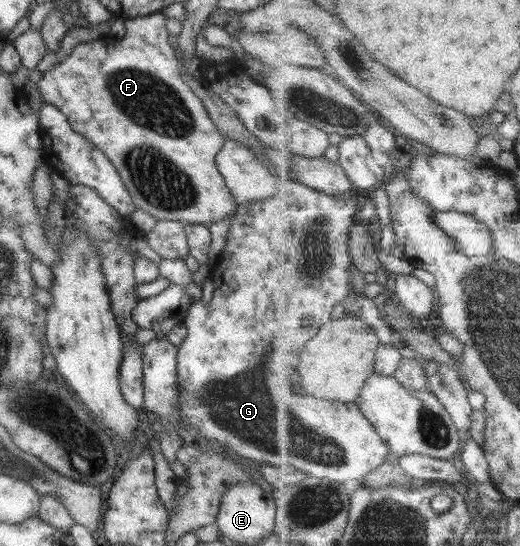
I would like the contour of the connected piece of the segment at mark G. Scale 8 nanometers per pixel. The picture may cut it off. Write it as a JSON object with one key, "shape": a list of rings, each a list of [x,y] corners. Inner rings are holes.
{"shape":[[[285,179],[279,183],[278,189],[272,197],[263,201],[246,203],[236,208],[236,214],[232,218],[224,246],[217,261],[209,270],[209,278],[213,283],[212,297],[208,303],[203,303],[198,299],[188,308],[183,322],[186,328],[186,337],[177,347],[175,355],[178,394],[175,408],[179,413],[181,423],[186,423],[188,427],[196,429],[196,433],[202,435],[204,439],[208,439],[209,442],[214,441],[216,445],[223,447],[226,454],[249,465],[292,465],[306,475],[346,483],[346,481],[354,481],[354,479],[362,482],[367,473],[386,462],[388,453],[392,453],[390,446],[384,443],[383,437],[374,429],[374,425],[364,415],[359,405],[356,405],[356,402],[328,401],[328,399],[316,399],[316,397],[308,397],[308,395],[296,395],[292,389],[292,373],[298,367],[302,349],[318,333],[318,329],[330,321],[332,309],[338,303],[342,303],[350,293],[352,275],[348,269],[352,267],[352,257],[348,253],[348,231],[354,224],[360,223],[356,212],[364,202],[353,192],[346,196],[330,196],[298,181],[288,179],[288,183],[286,183]]]}

